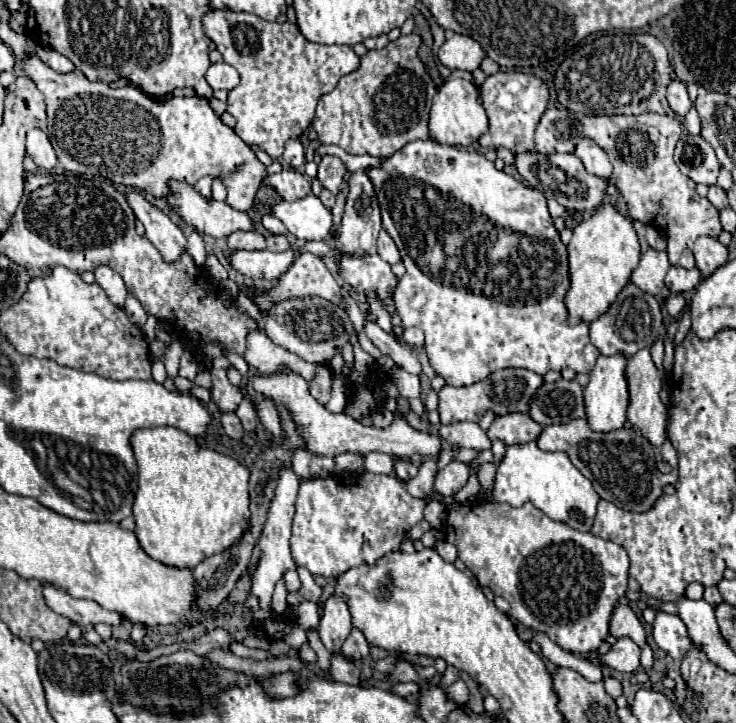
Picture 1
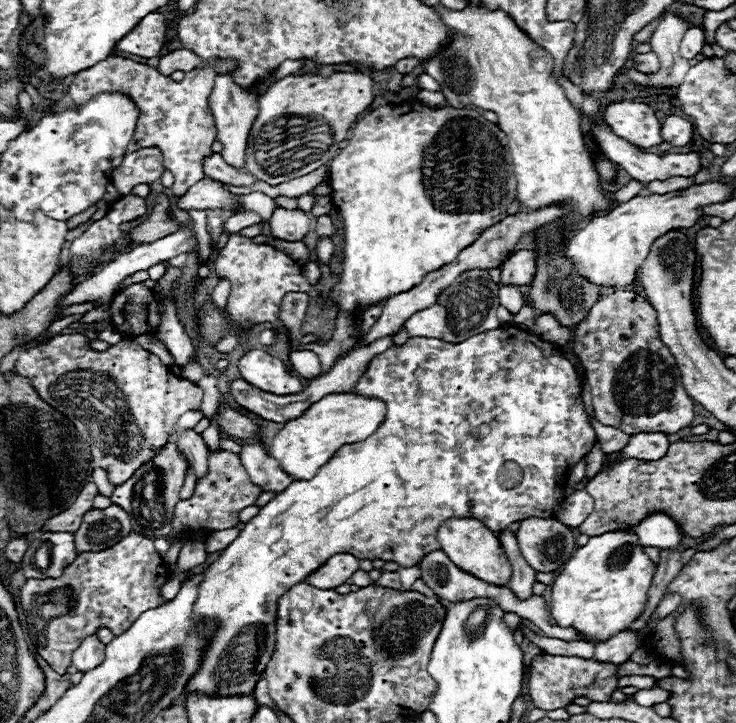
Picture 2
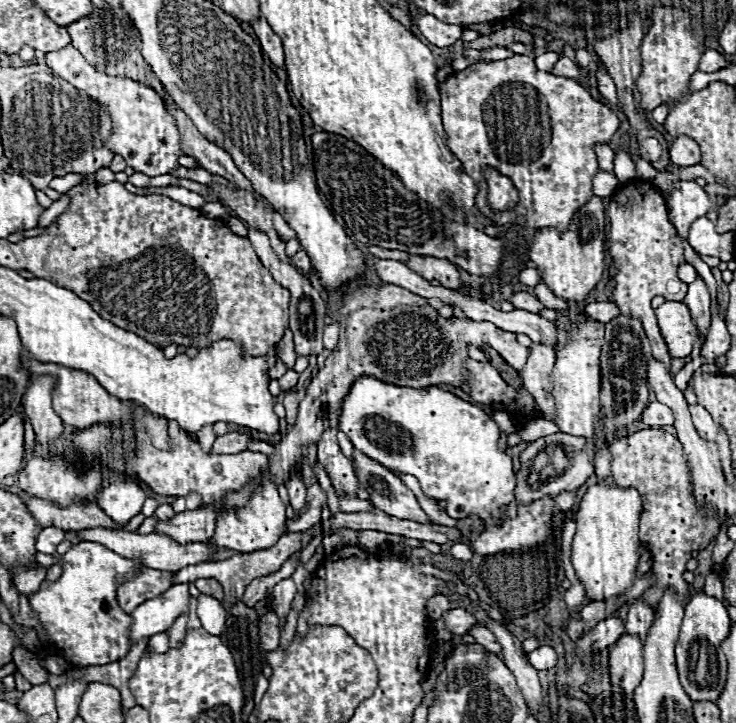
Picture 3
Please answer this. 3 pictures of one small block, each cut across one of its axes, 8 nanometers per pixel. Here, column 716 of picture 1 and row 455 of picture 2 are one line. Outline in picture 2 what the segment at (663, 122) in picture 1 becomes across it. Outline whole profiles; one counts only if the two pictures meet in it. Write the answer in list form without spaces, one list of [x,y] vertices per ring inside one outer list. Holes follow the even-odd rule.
[[[226,450],[210,452],[208,474],[196,484],[194,496],[190,500],[180,500],[180,508],[176,508],[174,530],[170,536],[174,536],[176,532],[196,534],[196,532],[214,532],[214,530],[232,528],[238,524],[238,512],[246,506],[252,506],[260,494],[262,494],[262,488],[250,482],[236,454]]]

